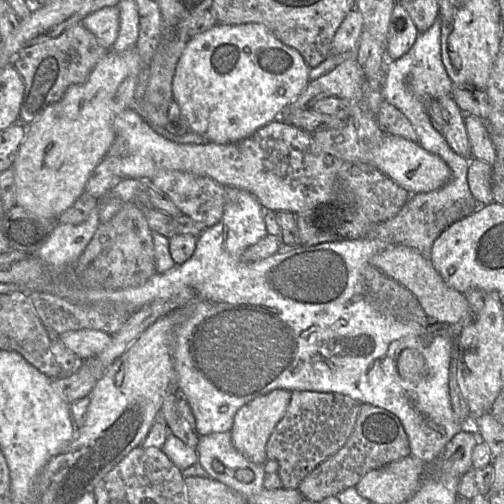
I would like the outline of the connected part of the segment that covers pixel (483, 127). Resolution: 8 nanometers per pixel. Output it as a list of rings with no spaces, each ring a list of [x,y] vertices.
[[[465,114],[464,121],[473,158],[493,165],[497,153],[487,125],[482,118],[471,114]]]

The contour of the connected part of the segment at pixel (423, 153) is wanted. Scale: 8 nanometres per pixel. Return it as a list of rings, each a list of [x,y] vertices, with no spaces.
[[[385,133],[372,165],[411,194],[437,190],[444,186],[452,175],[449,166],[440,156],[428,152],[416,142],[388,133]]]

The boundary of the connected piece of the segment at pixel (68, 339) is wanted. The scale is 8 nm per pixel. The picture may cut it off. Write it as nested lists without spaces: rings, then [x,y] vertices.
[[[91,329],[70,331],[57,336],[82,361],[98,355],[112,339],[112,335],[104,331]]]

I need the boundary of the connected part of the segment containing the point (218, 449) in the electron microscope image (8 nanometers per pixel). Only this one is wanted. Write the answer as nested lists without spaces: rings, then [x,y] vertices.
[[[220,432],[201,436],[196,447],[198,461],[210,478],[215,479],[232,490],[244,495],[246,498],[253,497],[264,488],[265,463],[257,464],[241,454],[233,445],[231,433]]]

